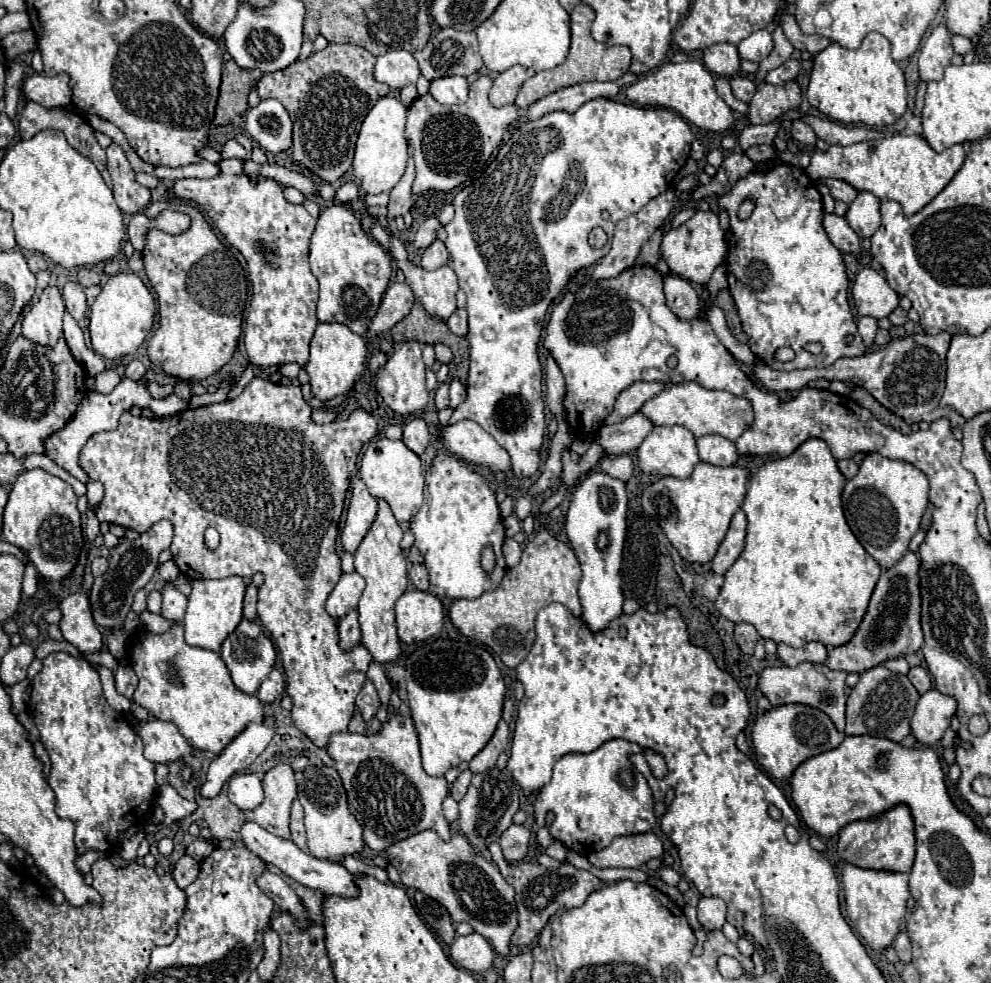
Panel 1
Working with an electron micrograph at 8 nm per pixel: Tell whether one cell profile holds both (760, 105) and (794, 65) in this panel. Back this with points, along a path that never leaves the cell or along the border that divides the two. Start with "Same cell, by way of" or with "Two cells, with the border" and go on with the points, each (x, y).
Two cells, with the border (764, 83), (774, 84), (777, 86), (784, 86), (791, 80), (796, 80)

